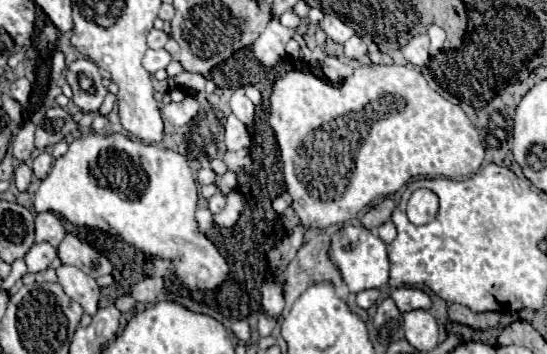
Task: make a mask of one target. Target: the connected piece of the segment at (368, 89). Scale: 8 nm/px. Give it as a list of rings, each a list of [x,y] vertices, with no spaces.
[[[366,63],[336,87],[312,73],[290,69],[272,87],[268,127],[278,141],[286,190],[294,199],[302,225],[308,229],[346,223],[370,205],[372,199],[396,193],[410,179],[458,179],[476,173],[484,161],[480,135],[462,107],[430,89],[424,75],[410,65]]]

